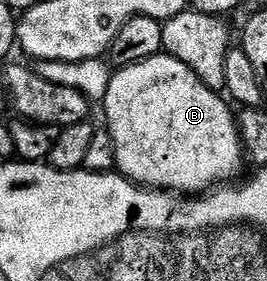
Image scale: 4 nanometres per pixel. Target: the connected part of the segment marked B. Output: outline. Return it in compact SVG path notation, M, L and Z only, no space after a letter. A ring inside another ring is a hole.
M157 54L148 60L139 60L137 64L117 67L115 71L108 77L102 103L104 120L108 123L108 140L112 143L112 156L116 159L115 171L119 175L141 188L177 194L200 194L233 179L233 121L224 120L223 102L210 89L195 84L188 77L191 76L189 69L172 56Z

